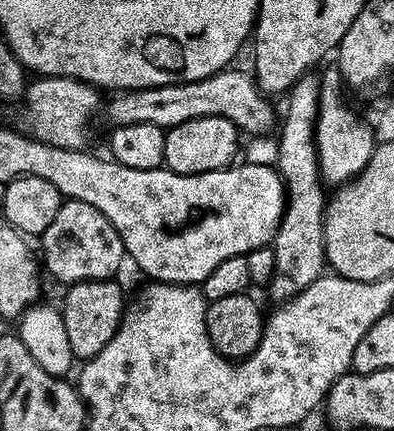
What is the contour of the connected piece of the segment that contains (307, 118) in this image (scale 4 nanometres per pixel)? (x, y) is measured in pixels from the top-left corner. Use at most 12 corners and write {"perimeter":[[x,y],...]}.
{"perimeter":[[320,80],[287,91],[275,169],[284,215],[270,243],[273,303],[326,273]]}

